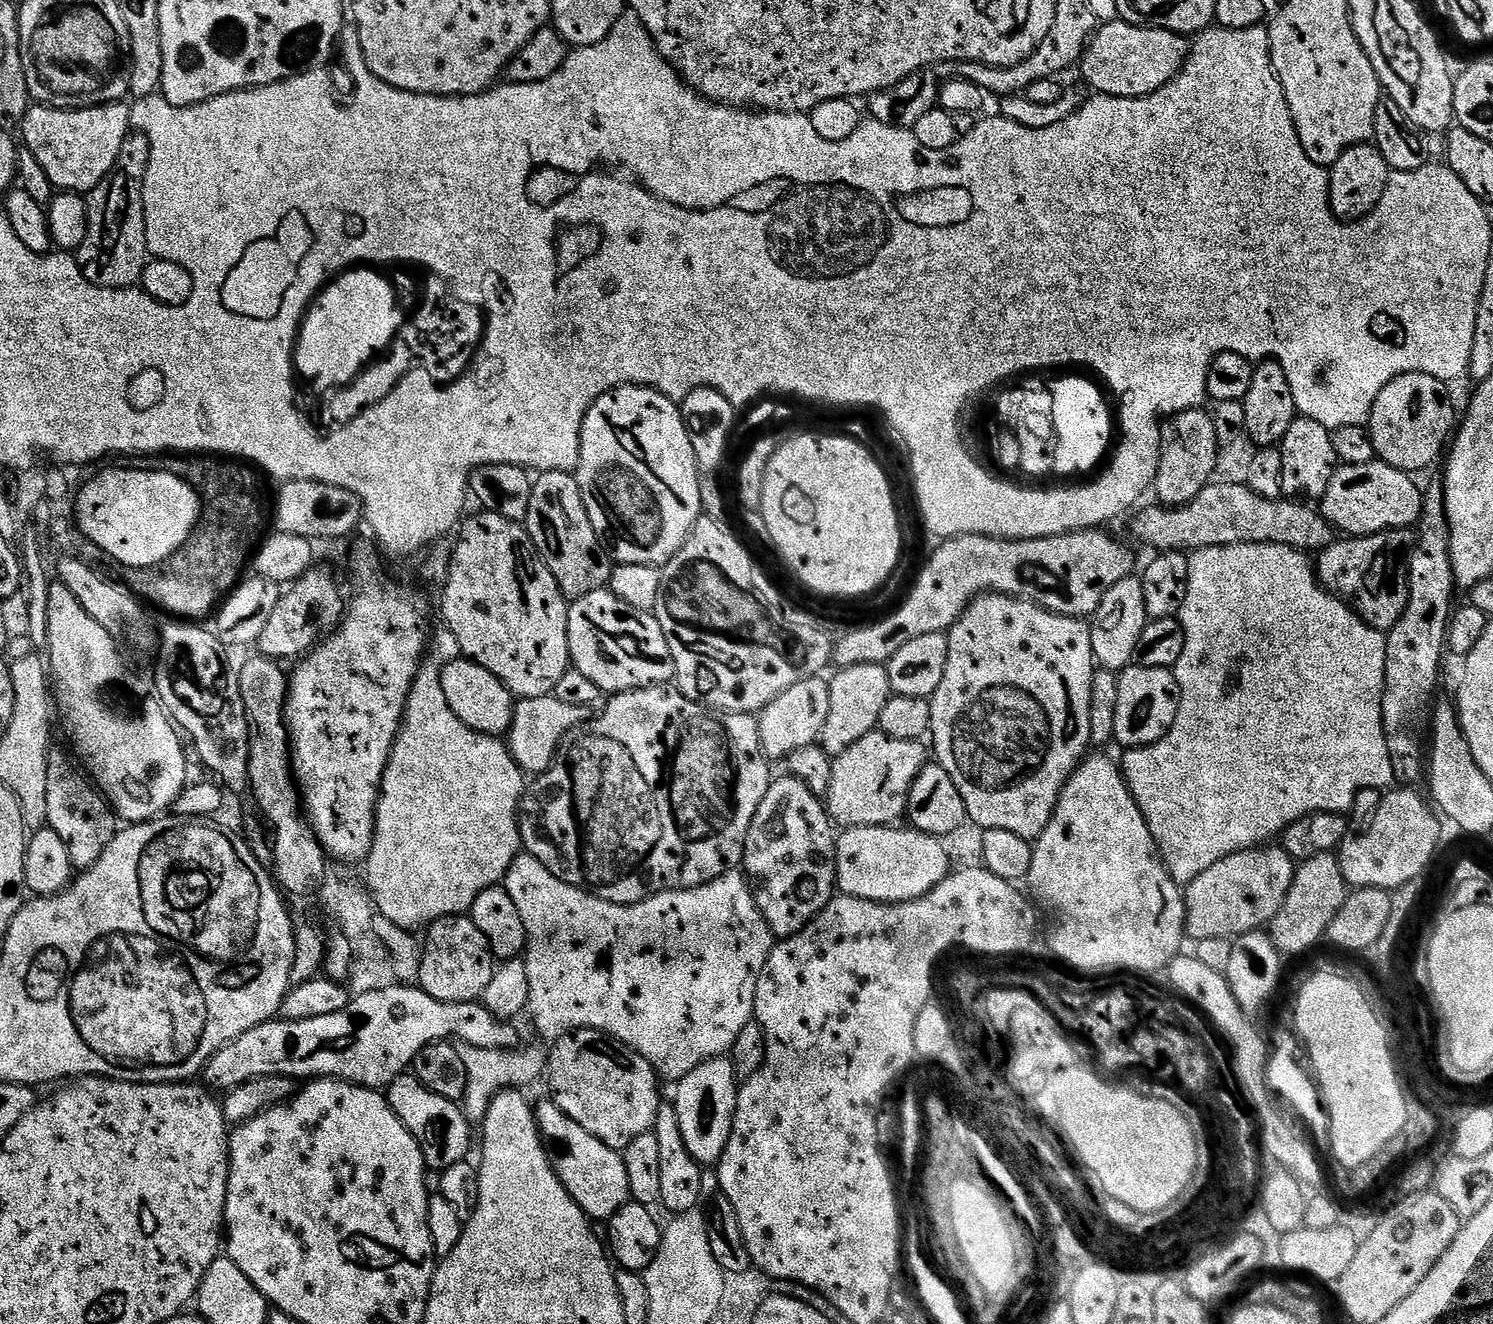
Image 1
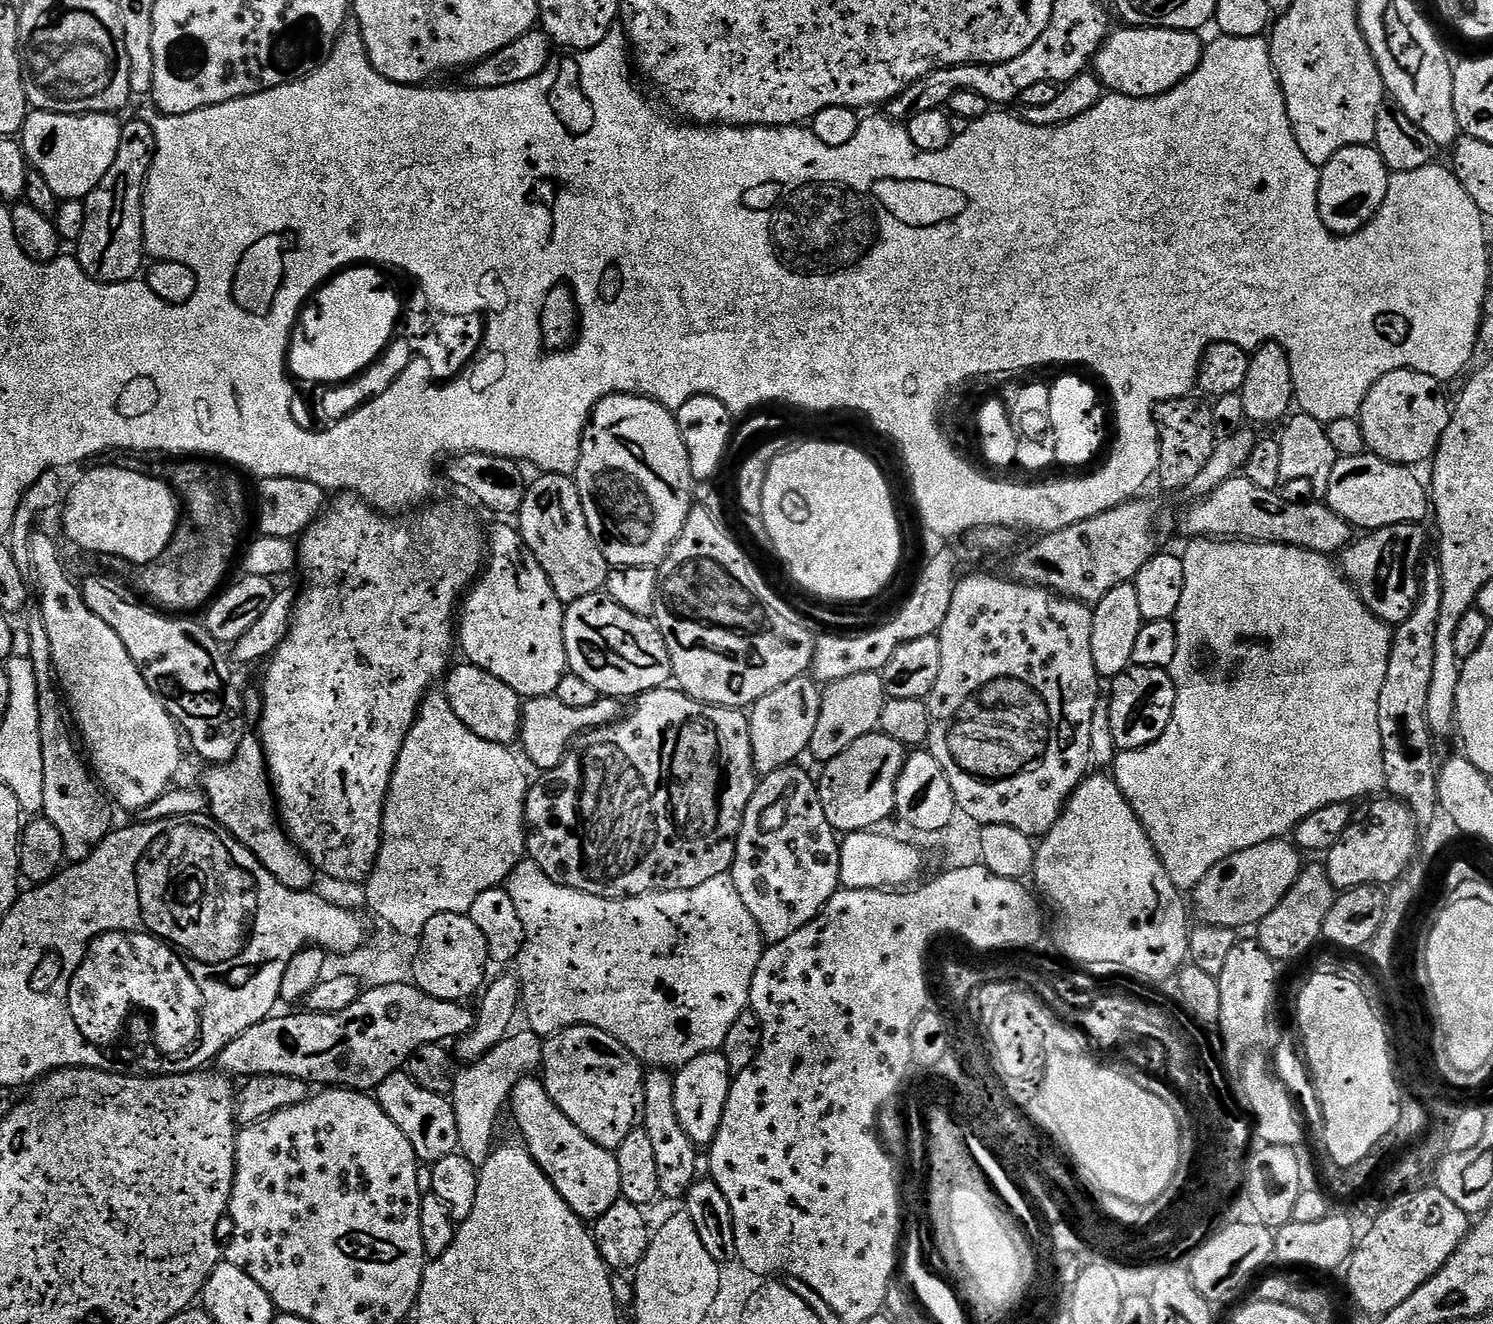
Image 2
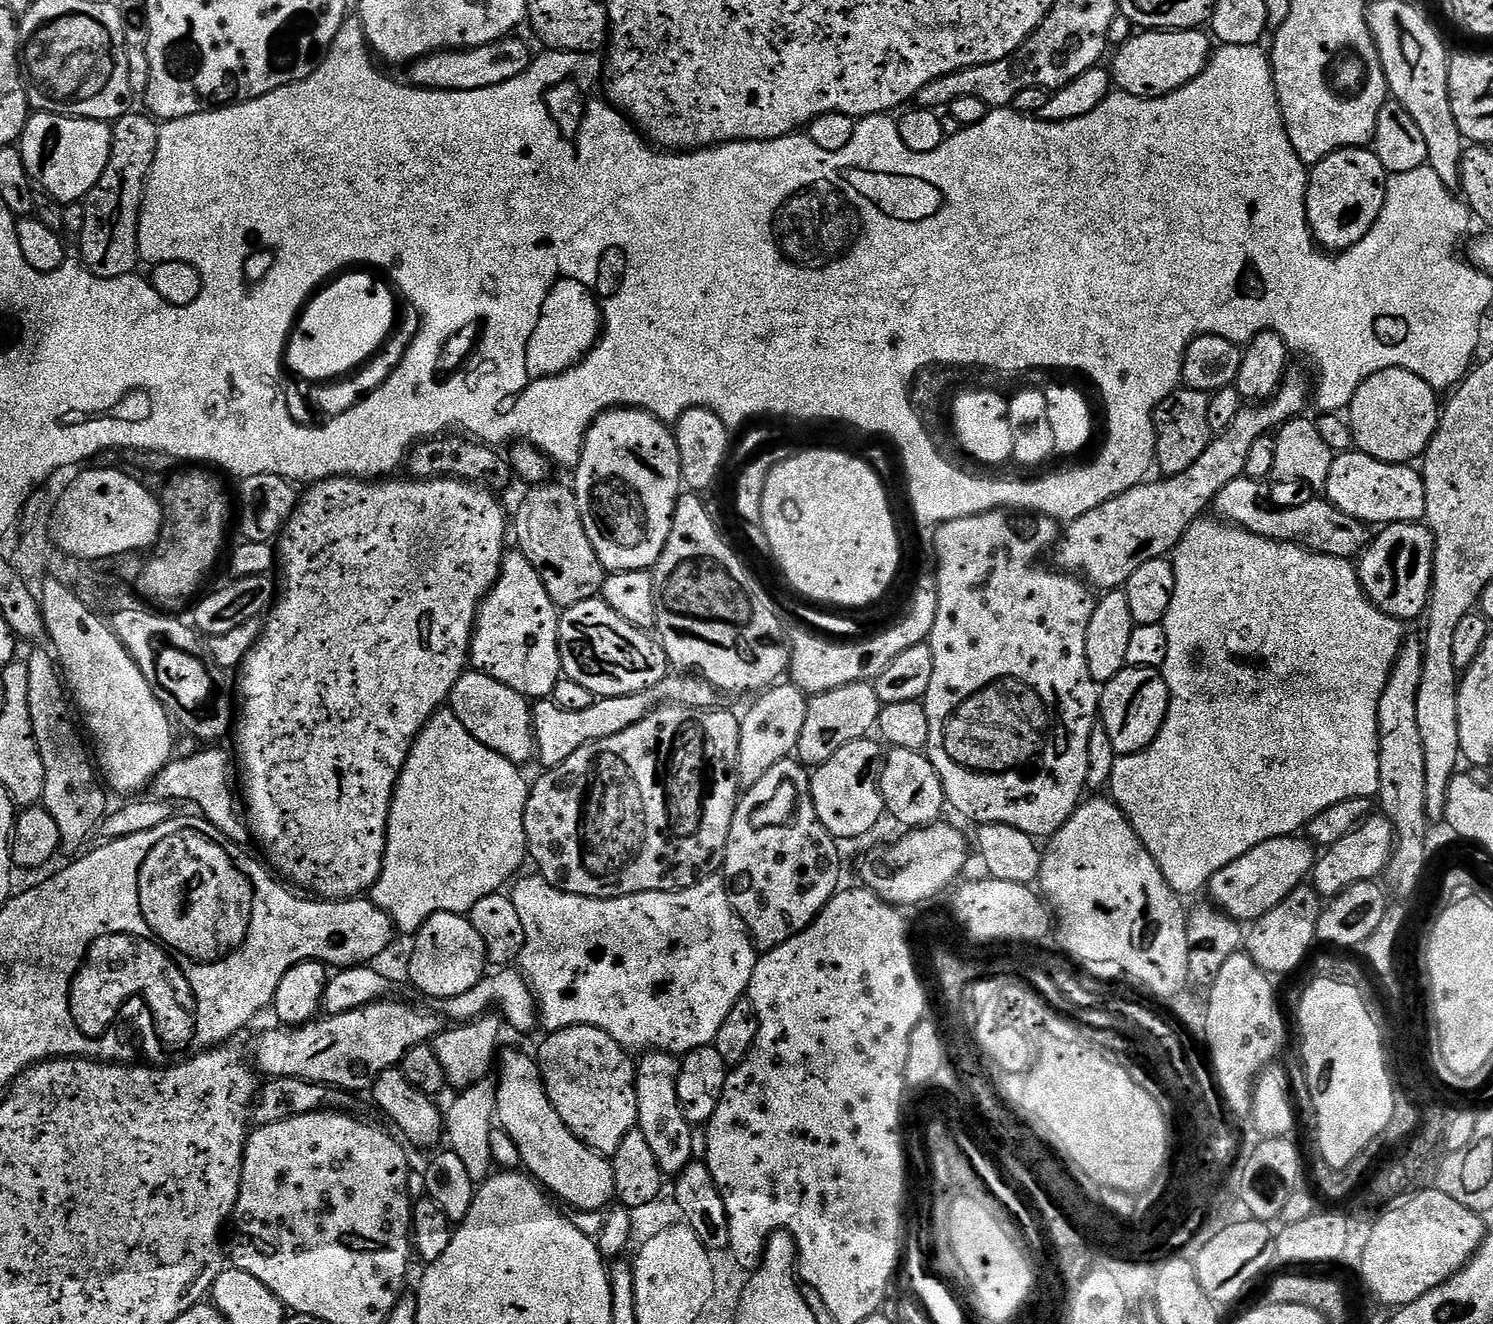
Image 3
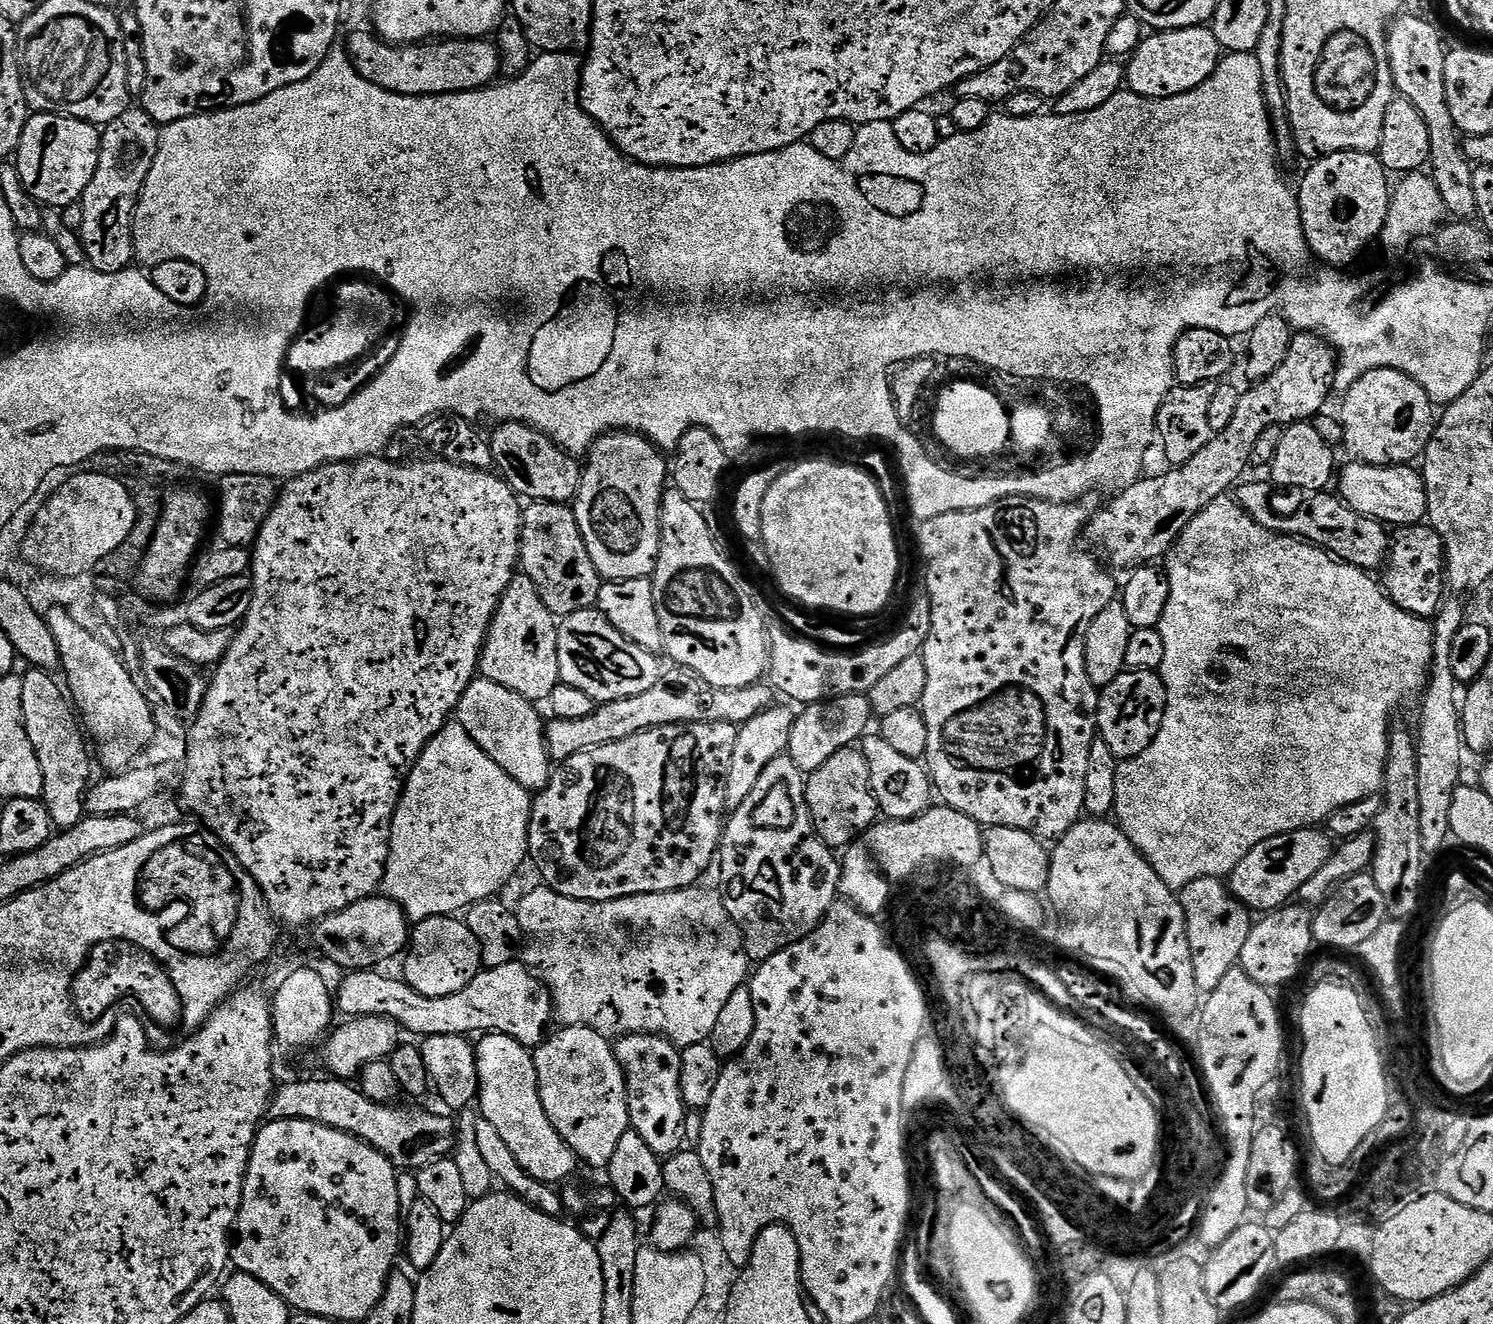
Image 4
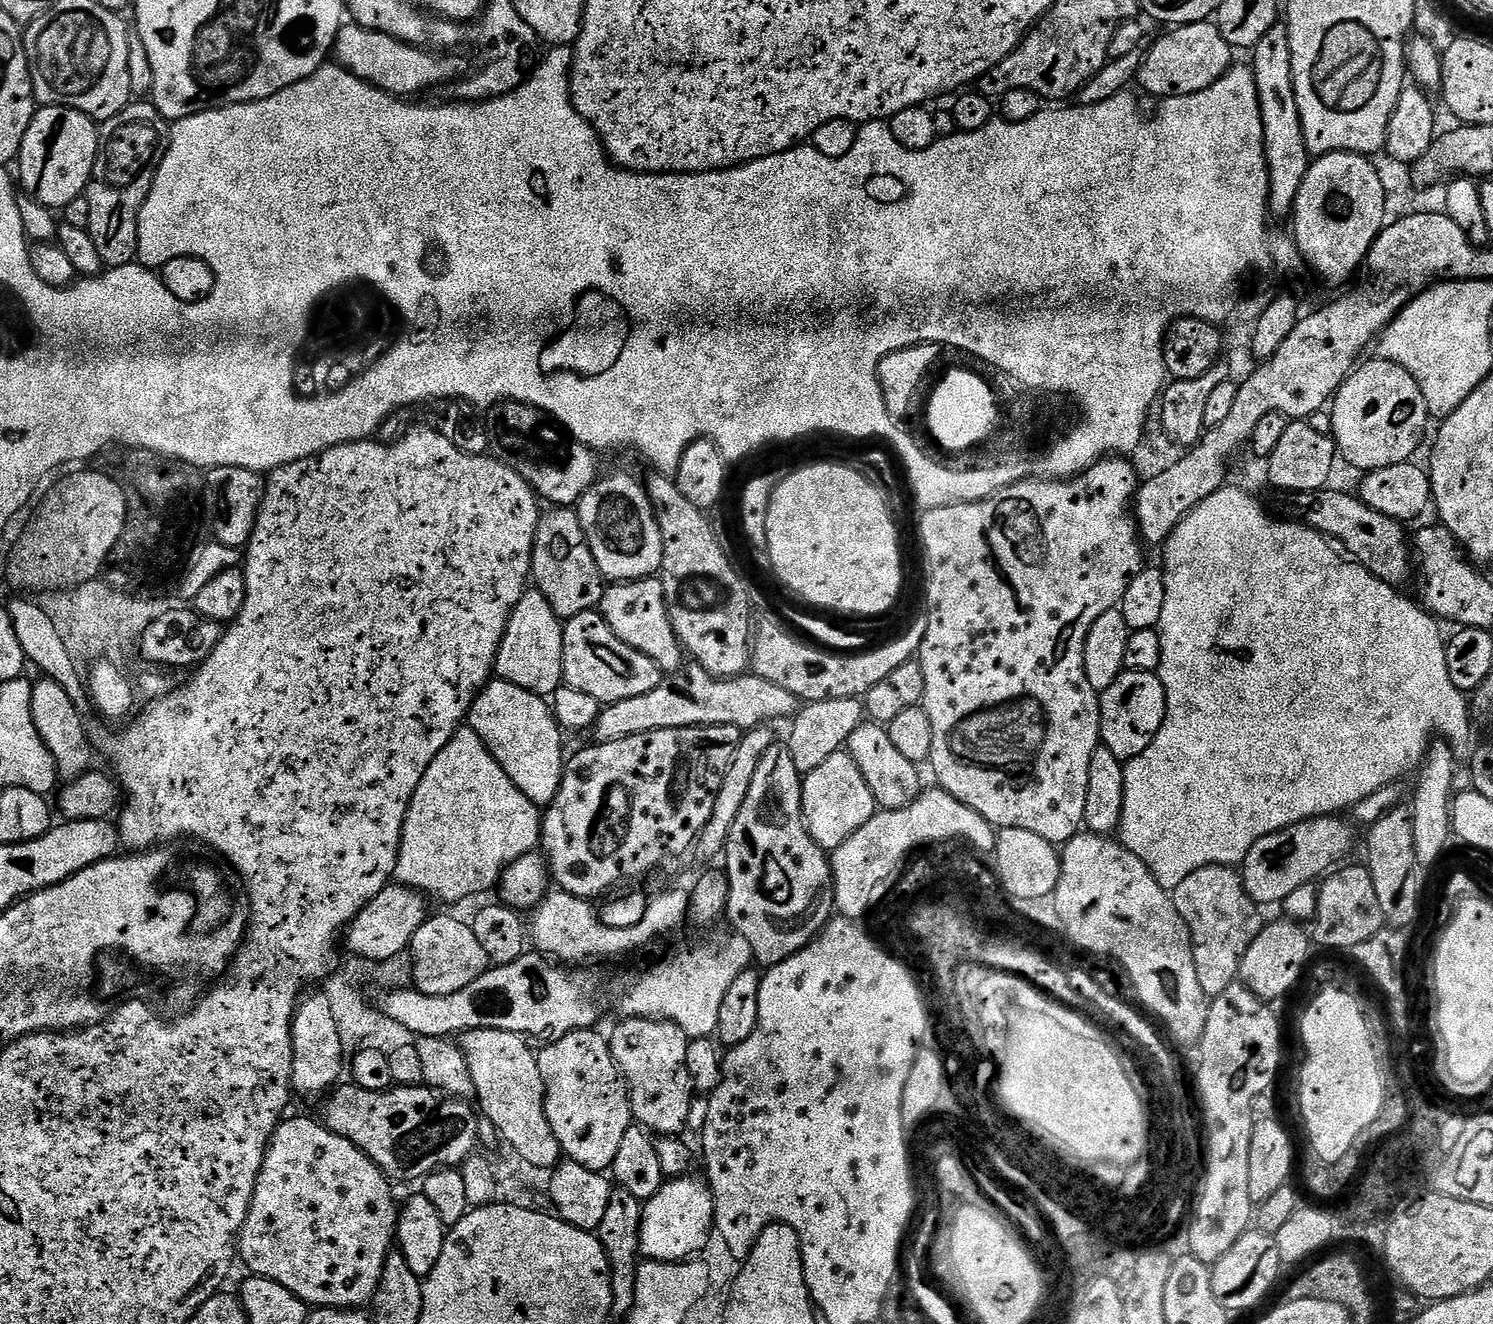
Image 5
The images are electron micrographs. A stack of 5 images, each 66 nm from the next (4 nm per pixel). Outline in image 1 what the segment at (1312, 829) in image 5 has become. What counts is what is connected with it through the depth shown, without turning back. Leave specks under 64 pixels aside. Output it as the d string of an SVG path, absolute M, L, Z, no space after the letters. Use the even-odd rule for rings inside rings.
M1257 846L1230 854L1230 858L1214 862L1210 870L1198 874L1194 882L1186 885L1184 931L1191 939L1193 936L1193 941L1228 940L1271 925L1294 882L1297 869L1283 847L1272 847Z

